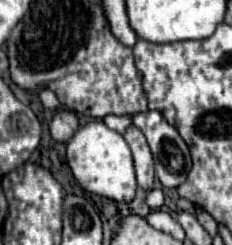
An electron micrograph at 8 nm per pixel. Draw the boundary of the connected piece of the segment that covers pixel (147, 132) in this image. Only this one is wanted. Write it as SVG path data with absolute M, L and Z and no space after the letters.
M145 111L133 117L133 125L147 137L155 159L155 175L163 187L179 187L191 169L191 155L173 125L159 111Z

